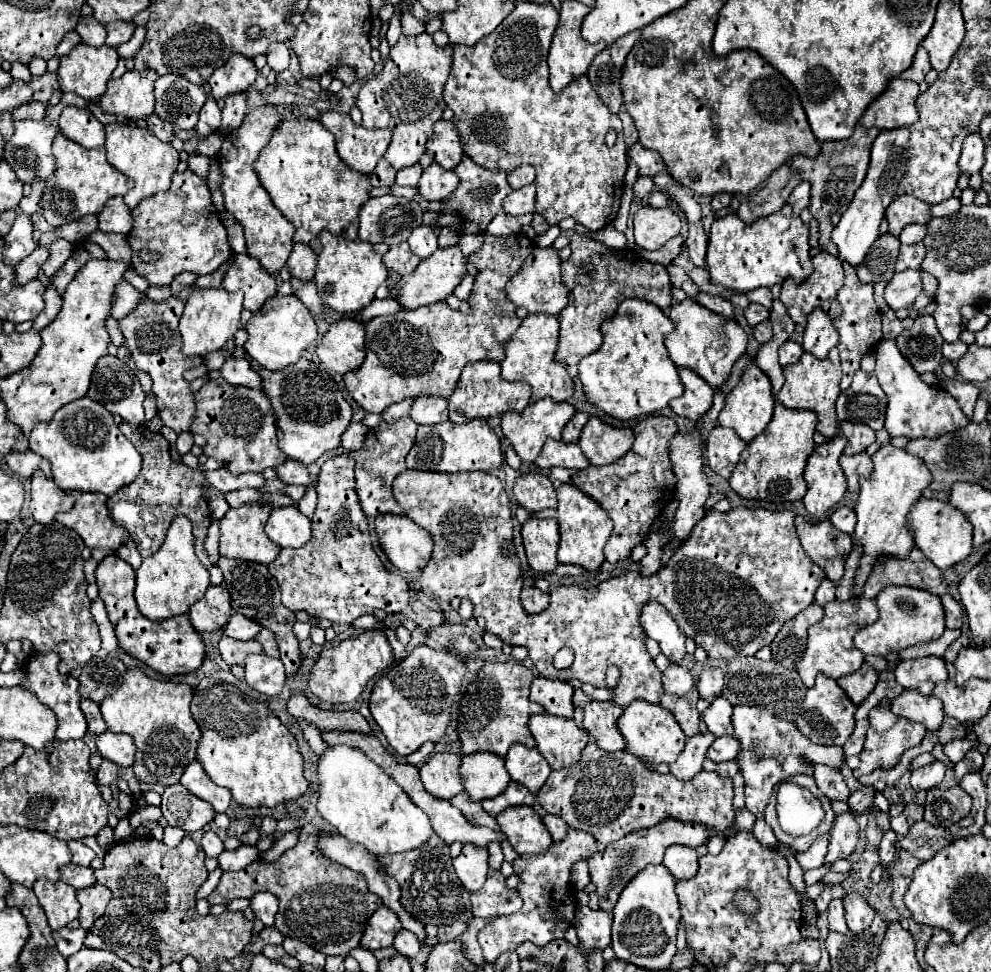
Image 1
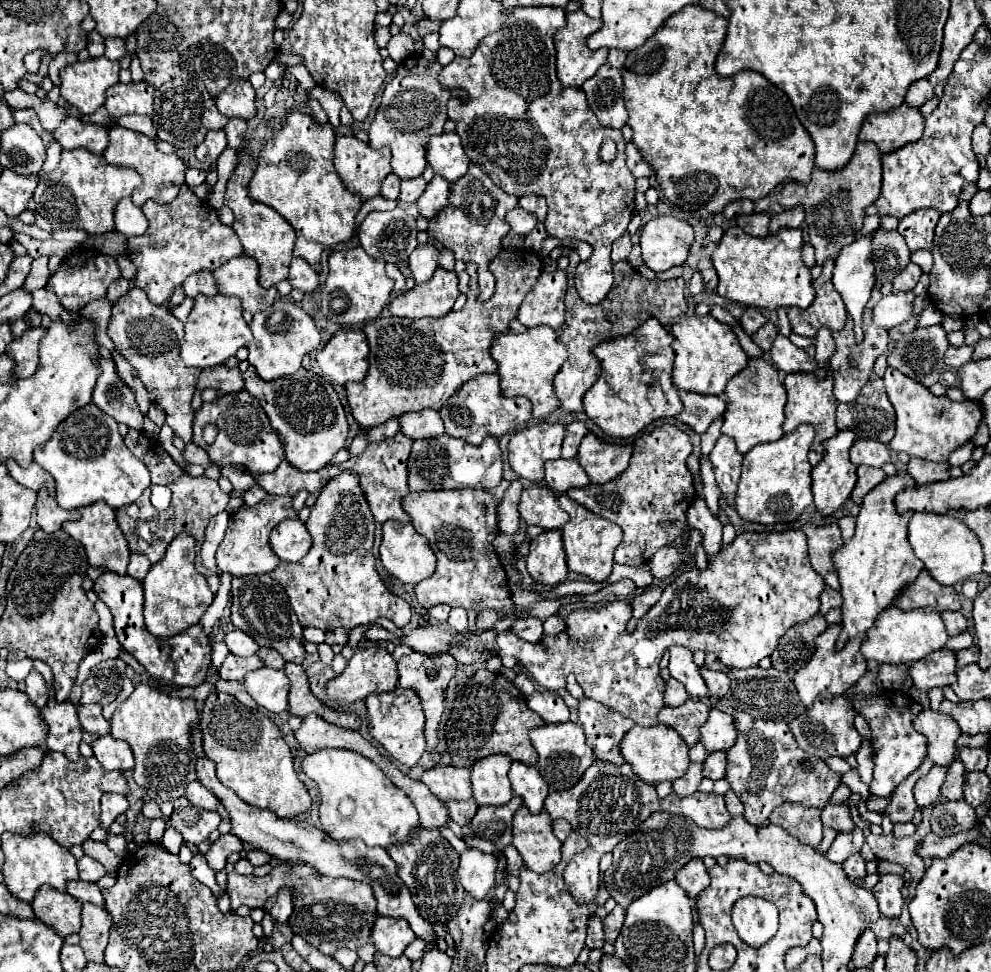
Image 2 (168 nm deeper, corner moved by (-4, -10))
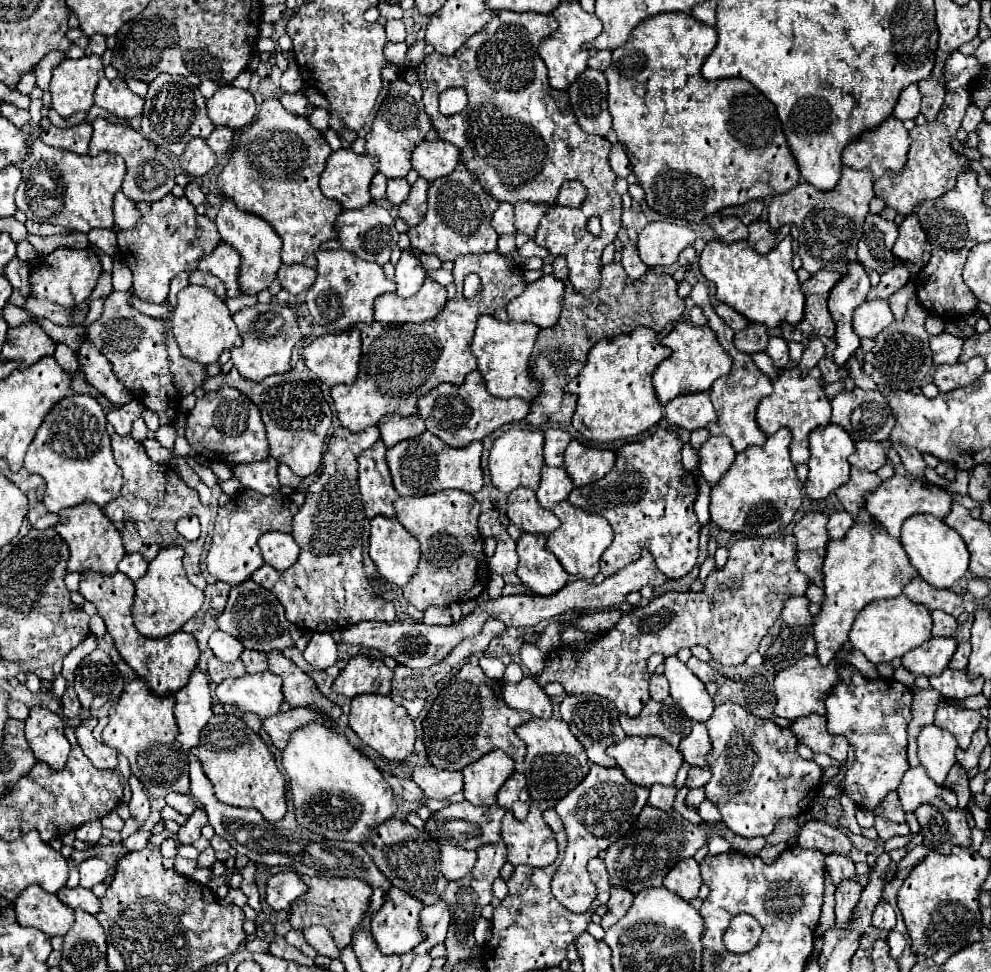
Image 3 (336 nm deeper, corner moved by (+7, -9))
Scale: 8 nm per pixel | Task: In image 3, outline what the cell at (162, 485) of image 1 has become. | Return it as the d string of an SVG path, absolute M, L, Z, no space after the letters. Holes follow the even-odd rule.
M112 434L112 452L114 452L116 464L122 468L124 484L122 484L118 498L108 502L102 508L102 512L120 530L126 552L128 554L138 552L150 562L162 548L182 546L186 550L184 566L186 566L188 580L194 586L198 586L200 590L204 590L206 580L200 570L200 554L202 554L202 544L206 540L206 530L208 530L208 522L210 522L210 508L200 502L198 492L194 488L186 486L170 464L158 464L158 462L150 460L144 446L140 442L136 442L130 434L128 436ZM188 514L196 514L202 522L202 536L196 542L184 540L182 536L178 536L178 532L174 528L176 520L182 516L188 516Z

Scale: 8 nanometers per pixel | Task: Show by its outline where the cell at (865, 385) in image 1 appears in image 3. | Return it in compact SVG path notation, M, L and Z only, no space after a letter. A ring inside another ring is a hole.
M854 388L852 392L840 392L832 400L832 424L840 424L854 440L874 440L874 442L888 440L894 428L894 422L896 422L896 416L888 400L878 390L866 392L866 390Z

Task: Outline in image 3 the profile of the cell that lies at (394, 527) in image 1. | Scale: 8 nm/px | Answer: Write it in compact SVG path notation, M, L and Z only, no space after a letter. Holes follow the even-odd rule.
M374 516L370 528L370 558L382 578L404 586L416 572L420 544L396 518Z

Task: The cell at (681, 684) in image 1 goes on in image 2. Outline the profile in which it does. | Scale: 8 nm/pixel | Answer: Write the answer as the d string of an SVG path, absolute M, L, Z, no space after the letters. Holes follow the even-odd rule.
M669 679L669 681L667 681L667 687L665 687L665 703L667 703L669 707L679 707L679 705L683 705L687 699L689 699L687 689L685 689L679 681Z

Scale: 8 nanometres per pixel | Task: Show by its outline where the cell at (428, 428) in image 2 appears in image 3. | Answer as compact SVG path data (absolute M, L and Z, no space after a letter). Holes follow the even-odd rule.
M388 414L384 416L378 424L380 430L380 440L392 448L394 444L398 444L400 440L408 440L418 436L420 432L424 432L424 420L420 416L398 416L398 414Z

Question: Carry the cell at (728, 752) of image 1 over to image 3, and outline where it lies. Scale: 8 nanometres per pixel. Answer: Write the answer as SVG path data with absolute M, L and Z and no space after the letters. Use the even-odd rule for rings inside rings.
M704 766L704 768L690 768L688 770L688 778L686 778L686 788L702 788L708 782L710 776L712 774L710 774L708 766Z

